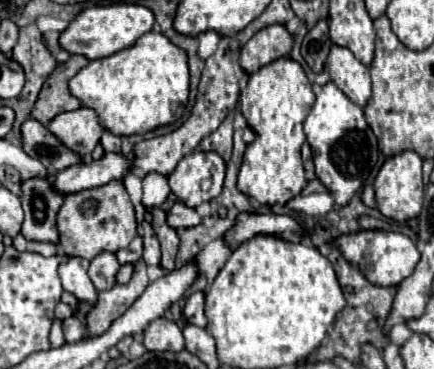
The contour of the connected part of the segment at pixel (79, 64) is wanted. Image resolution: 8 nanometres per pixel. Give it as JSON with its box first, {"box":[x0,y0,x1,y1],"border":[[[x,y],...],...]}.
{"box":[31,56,89,126],"border":[[[71,56],[65,64],[59,64],[49,74],[49,78],[45,80],[45,84],[37,96],[37,102],[31,110],[31,116],[37,122],[47,126],[57,114],[81,108],[81,102],[69,94],[67,82],[87,64],[89,64],[89,60],[85,56]]]}

